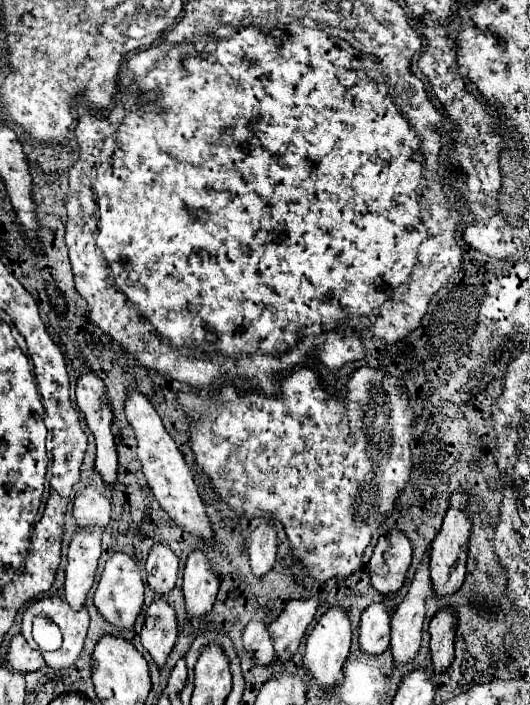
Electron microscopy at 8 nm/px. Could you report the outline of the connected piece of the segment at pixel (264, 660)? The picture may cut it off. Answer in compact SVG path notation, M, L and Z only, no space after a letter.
M250 621L244 629L244 647L250 651L258 663L268 665L274 659L274 647L272 647L272 635L268 635L268 623L262 621Z

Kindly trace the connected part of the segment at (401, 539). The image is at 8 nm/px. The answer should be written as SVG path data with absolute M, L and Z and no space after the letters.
M392 531L392 533L382 535L368 563L372 585L382 595L396 593L406 579L410 557L412 557L412 549L404 533Z

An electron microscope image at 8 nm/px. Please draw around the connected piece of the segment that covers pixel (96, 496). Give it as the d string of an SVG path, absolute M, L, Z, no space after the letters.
M90 481L84 489L78 491L72 507L74 507L74 519L82 527L90 523L100 523L102 527L106 527L110 521L112 503L106 495L98 493L98 485L94 481Z

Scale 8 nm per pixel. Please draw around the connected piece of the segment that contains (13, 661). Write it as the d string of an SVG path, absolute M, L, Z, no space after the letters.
M14 635L14 639L10 641L10 649L8 649L8 663L14 671L26 673L26 671L36 671L40 667L44 667L44 659L40 655L40 651L34 651L28 641L24 639L24 635Z

